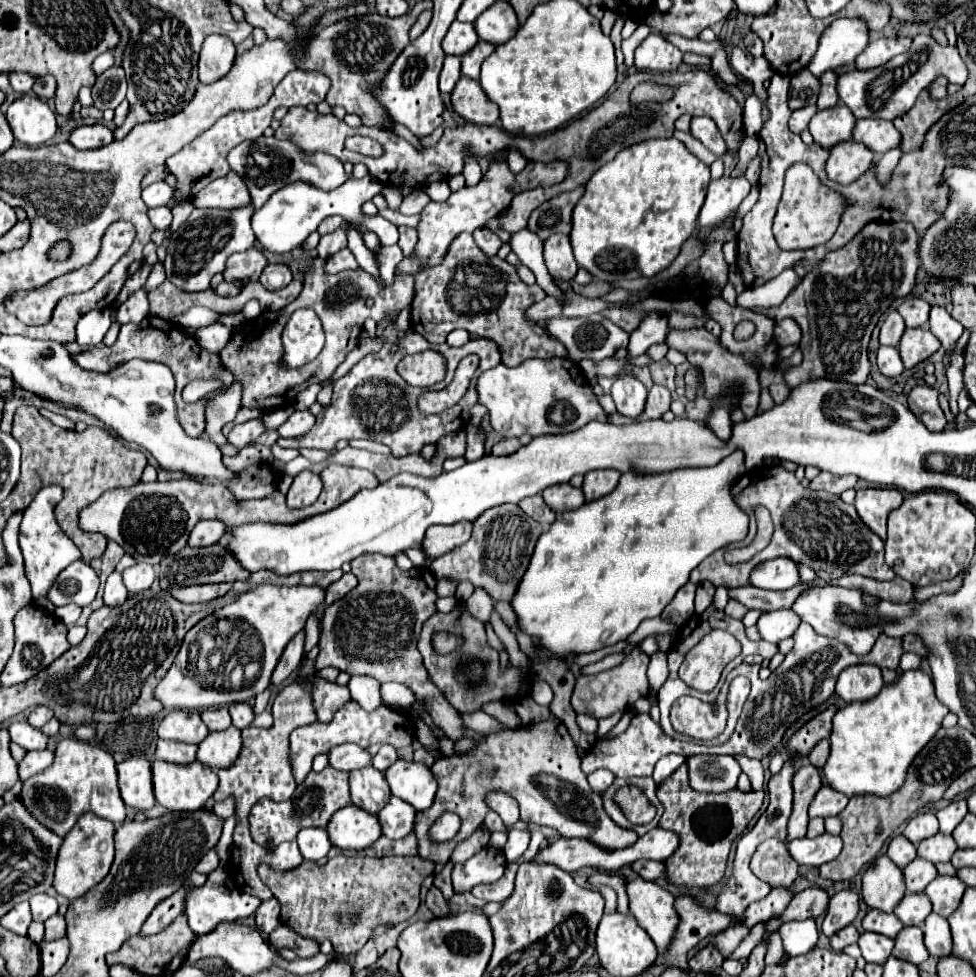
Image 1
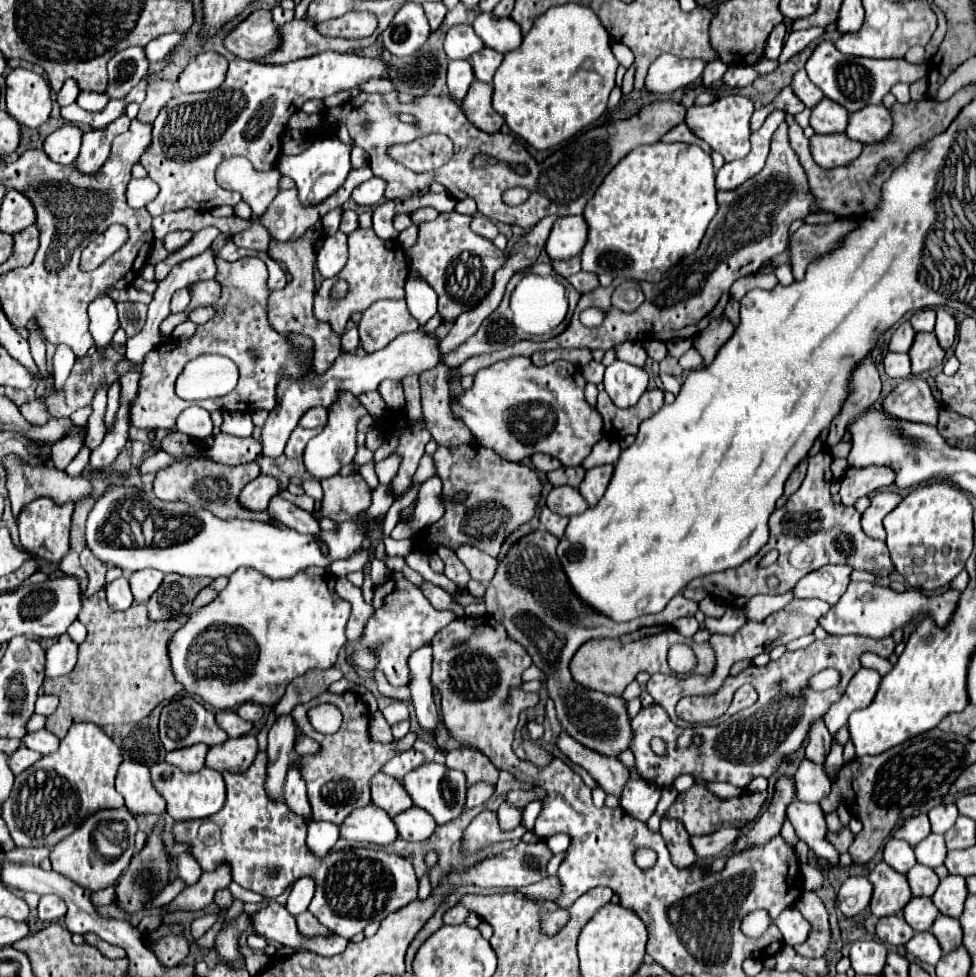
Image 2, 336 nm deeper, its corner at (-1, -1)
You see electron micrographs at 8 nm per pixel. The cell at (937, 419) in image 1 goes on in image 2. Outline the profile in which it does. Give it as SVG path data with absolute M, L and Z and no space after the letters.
M910 376L900 382L884 400L884 410L900 420L936 424L938 404L930 394L926 380Z

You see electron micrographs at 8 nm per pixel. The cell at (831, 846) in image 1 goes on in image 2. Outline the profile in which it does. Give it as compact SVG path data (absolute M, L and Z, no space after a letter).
M794 800L788 806L788 820L796 830L796 836L804 840L816 856L828 858L832 864L838 864L838 852L826 838L828 826L818 804L804 804L800 800Z

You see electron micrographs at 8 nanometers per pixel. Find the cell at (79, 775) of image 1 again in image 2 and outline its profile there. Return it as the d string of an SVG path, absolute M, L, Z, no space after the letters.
M74 724L54 754L42 756L28 772L16 776L8 800L2 804L2 818L14 844L54 846L94 812L124 806L124 798L114 788L120 764L120 748L96 724Z

